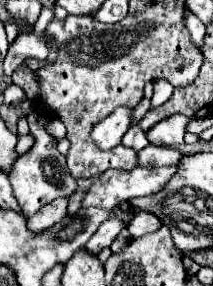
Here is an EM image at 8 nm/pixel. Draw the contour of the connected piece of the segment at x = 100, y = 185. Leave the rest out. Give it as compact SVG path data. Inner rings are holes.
M177 165L171 167L135 167L133 171L121 171L121 169L107 169L107 173L101 173L93 185L89 187L89 193L83 199L83 207L103 207L111 209L111 205L119 205L131 197L145 197L151 193L159 193L163 185L175 175Z

